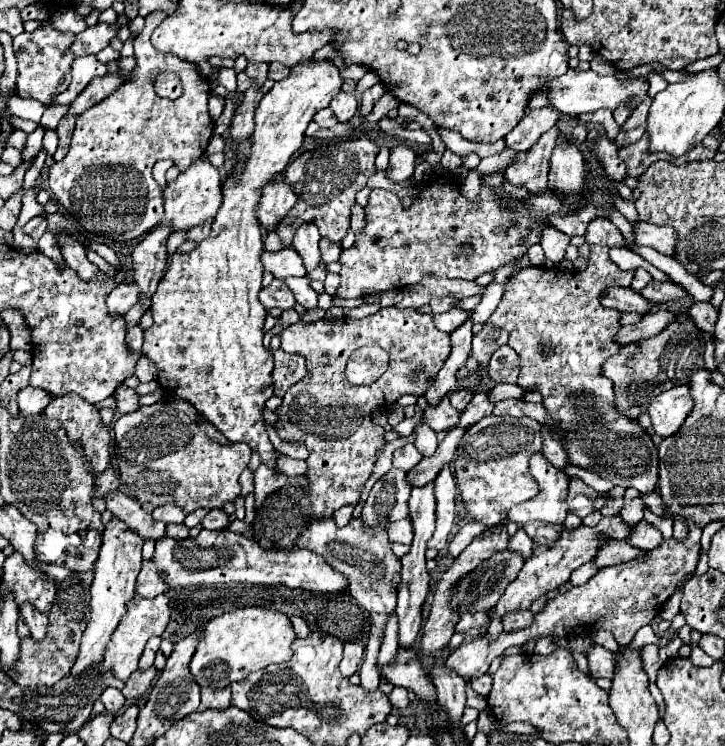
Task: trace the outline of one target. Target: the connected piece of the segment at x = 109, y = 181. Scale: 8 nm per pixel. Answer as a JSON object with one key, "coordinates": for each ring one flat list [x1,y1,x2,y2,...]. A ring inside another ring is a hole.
{"coordinates":[[154,11,148,17,144,17,146,25,142,33,134,39,134,57,138,61,136,69,132,71,134,79,120,85,106,101,96,103,76,119,68,155,48,169,48,185,54,199,64,207,66,213,70,213,78,221,80,229,94,235,106,235,112,241,124,241,124,243,136,241,164,219,164,193,152,177,154,163,160,159,172,159,174,165,178,165,178,169,184,171,186,167,190,167,190,163,194,163,204,155,208,141,214,135,214,121,208,115,208,95,210,95,208,79,206,77,202,79,194,63,182,61,170,53,156,51,150,43,152,31,166,17,168,13,164,11],[160,71,174,71,180,75,184,85,182,97,170,101,154,93,152,77,158,75]]}

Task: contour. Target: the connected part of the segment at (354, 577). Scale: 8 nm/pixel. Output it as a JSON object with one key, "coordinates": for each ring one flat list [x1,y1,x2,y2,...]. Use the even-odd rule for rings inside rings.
{"coordinates":[[332,517,330,519,310,519,306,531,300,533,294,539,294,547,304,547,304,549,318,551,322,557,326,557,326,561,336,571,342,571,350,579,350,591,348,593,372,617,370,639,366,643,366,659,364,659,364,663,362,663,362,667,358,671,360,679,362,679,360,685,366,691,378,689,380,675,378,675,378,669,376,669,376,659,378,659,378,651,380,651,380,645,382,645,384,627,388,623,390,611,394,611,394,605,396,605,396,589,398,589,400,569,402,569,392,551,387,531,381,527,376,529,364,528,361,517,350,521,343,528,336,527]]}

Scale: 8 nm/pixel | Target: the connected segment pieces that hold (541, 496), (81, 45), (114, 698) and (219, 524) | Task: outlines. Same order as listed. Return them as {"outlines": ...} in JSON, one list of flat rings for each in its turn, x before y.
{"outlines":[[[542,453,532,455,530,473,540,485,540,493,522,505,514,505,508,513,510,521,518,525,526,521,548,521,548,523,564,523,566,519,566,495,568,495,568,477,552,467]],[[118,15,118,19,114,23,98,23,94,27,88,27,86,31,78,33,76,35,76,43,72,47,74,55,76,57,82,57,82,55,96,55,100,49,108,47,110,39,118,33,120,27,128,25,128,19,126,15]],[[106,689,106,691,100,695,100,701,106,705,106,709,108,709,110,713,118,713,118,711,126,705,124,695,122,695,120,691,116,691,116,689]],[[214,509,200,521,200,525,210,531,220,531,228,525,228,513,224,509]]]}

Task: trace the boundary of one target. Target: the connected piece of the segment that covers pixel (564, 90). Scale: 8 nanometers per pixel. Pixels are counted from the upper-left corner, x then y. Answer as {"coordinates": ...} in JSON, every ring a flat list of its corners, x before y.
{"coordinates":[[568,69,562,77,556,77,552,81,546,81,542,85,542,89,546,93,546,97,550,99,550,103,566,113,566,115,580,115,580,113,592,113,598,109,614,109,616,103,620,101,630,101,632,107,636,107,638,103,642,103,646,99,648,93,648,83,640,81,640,79,632,79,632,81,620,81,616,77,600,77,594,71,580,71,580,69]]}

